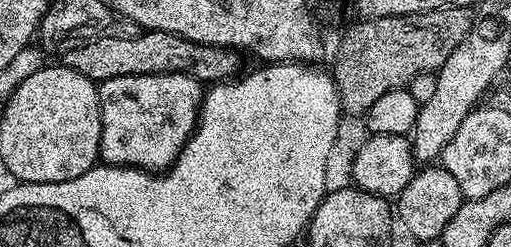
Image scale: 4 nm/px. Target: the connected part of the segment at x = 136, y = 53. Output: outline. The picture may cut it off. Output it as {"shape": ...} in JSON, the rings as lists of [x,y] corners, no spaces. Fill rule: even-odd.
{"shape":[[[143,30],[136,37],[119,38],[102,33],[97,37],[90,38],[94,39],[68,48],[63,53],[61,62],[76,73],[84,73],[84,77],[95,81],[111,79],[112,77],[128,77],[129,75],[190,75],[203,85],[213,85],[235,78],[240,71],[240,68],[238,68],[239,52],[237,50],[204,45],[203,43],[197,43],[191,39],[180,37],[176,33]]]}

